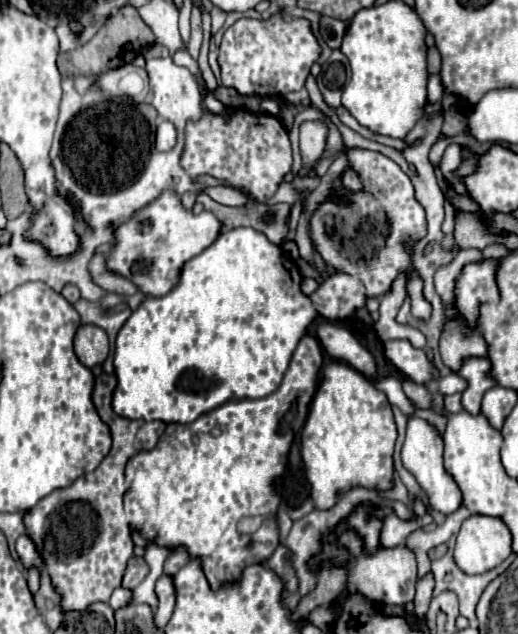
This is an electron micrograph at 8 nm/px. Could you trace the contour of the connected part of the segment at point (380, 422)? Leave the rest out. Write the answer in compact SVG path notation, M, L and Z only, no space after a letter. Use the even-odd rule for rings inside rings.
M328 363L302 427L302 463L314 505L330 509L338 501L338 491L348 491L356 485L390 489L394 441L396 425L386 395L350 365Z

